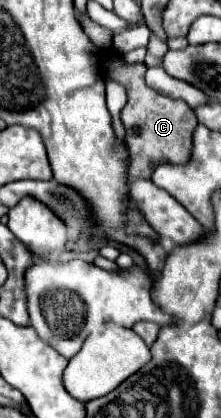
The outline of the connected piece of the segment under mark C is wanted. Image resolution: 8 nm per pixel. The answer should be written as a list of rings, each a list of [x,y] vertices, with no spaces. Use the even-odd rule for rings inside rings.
[[[100,49],[98,51],[98,63],[100,73],[104,81],[116,81],[126,89],[128,101],[122,109],[122,123],[126,127],[124,145],[130,153],[128,163],[128,177],[144,177],[150,179],[152,169],[158,163],[184,163],[190,157],[192,151],[192,133],[198,125],[196,115],[184,101],[176,101],[170,97],[164,97],[150,89],[144,81],[146,65],[144,63],[126,63],[124,57],[116,49]]]

